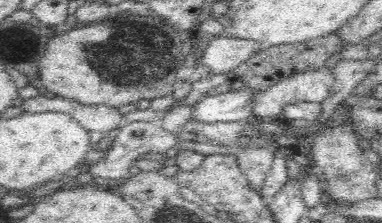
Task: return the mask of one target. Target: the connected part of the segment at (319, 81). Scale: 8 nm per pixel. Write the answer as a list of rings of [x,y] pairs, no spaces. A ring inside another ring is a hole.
[[[328,67],[309,70],[281,79],[254,97],[252,117],[281,119],[285,105],[297,101],[322,103],[333,91],[335,77]]]

